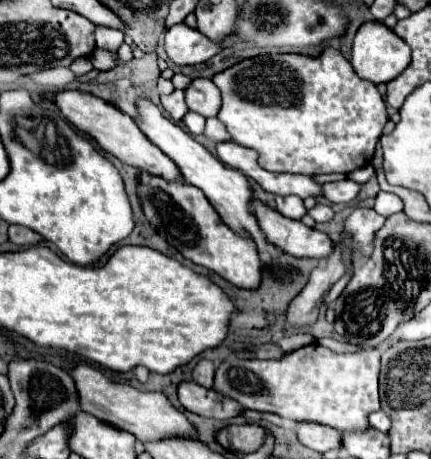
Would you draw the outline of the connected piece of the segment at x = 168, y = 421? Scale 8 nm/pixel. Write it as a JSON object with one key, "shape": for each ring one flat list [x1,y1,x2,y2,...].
{"shape":[[86,363,70,365,70,375,74,377,82,411,98,417,100,421,116,429,124,429,132,433,142,443,160,441,166,437,196,437,194,427,178,409,172,407,172,403,166,399,164,393,144,393,130,385,114,383,106,375,102,375,98,369]]}

